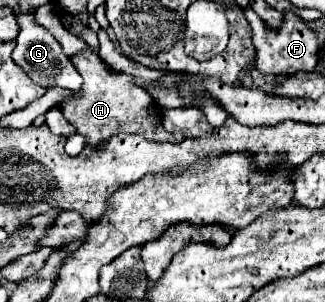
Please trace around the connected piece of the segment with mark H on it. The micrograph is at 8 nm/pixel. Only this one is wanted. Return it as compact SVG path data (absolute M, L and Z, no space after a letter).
M89 48L71 58L77 72L83 76L83 88L73 94L73 98L61 102L61 110L69 124L75 128L77 134L87 138L87 148L99 148L103 142L109 142L115 134L121 132L135 132L147 136L149 140L165 140L165 142L181 142L183 138L169 134L163 130L161 124L161 110L151 94L133 84L133 78L127 74L111 74L103 60L93 54Z

